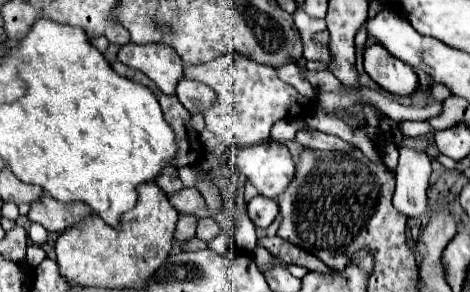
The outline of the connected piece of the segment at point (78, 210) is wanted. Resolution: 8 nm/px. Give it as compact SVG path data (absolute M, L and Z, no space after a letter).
M52 196L38 200L28 212L28 220L42 224L48 232L64 232L88 216L92 216L92 210L86 204L60 204Z

